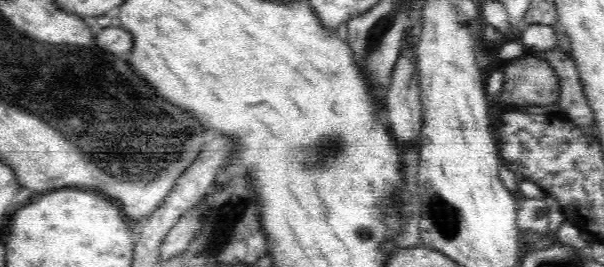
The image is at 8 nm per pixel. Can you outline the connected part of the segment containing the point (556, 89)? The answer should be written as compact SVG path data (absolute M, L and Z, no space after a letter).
M533 56L503 66L504 87L499 97L506 109L548 106L560 99L560 80L548 61Z

